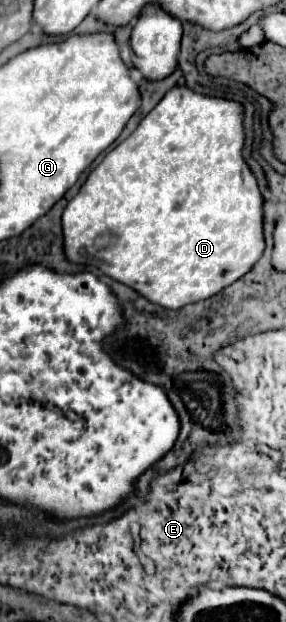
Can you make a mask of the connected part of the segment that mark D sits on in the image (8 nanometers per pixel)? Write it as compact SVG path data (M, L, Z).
M184 78L176 82L172 90L166 92L166 96L158 102L158 106L148 112L138 128L114 150L110 150L104 160L88 174L86 182L78 190L78 194L68 202L62 214L62 236L64 236L64 256L68 262L76 264L92 264L100 268L106 276L112 280L130 286L140 296L144 296L148 302L158 304L166 310L180 310L186 304L206 300L238 278L242 278L262 256L264 252L264 236L262 236L262 206L263 198L258 190L257 180L250 172L248 164L242 158L242 146L244 146L244 130L242 130L242 106L234 100L222 100L214 96L202 96L186 88Z

